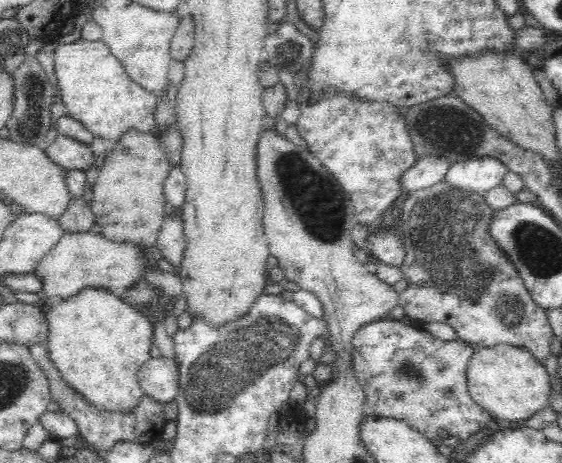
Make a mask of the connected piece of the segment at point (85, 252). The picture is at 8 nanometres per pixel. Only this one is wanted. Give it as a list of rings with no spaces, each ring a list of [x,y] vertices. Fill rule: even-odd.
[[[92,231],[65,233],[58,244],[44,255],[33,273],[42,282],[40,296],[43,300],[55,296],[61,300],[71,299],[89,288],[116,293],[118,289],[126,289],[144,278],[147,268],[145,256],[144,248],[114,243]]]

